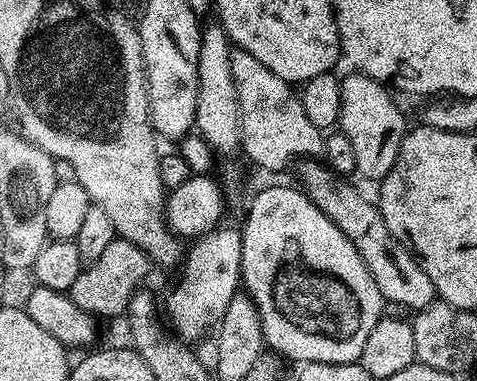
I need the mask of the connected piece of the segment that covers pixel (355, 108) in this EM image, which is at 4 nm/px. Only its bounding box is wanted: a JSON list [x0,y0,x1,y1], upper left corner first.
[337,71,408,183]

